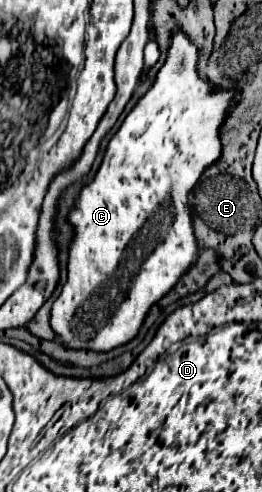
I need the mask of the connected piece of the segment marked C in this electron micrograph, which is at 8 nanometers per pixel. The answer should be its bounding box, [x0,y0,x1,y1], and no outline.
[52,32,240,350]

